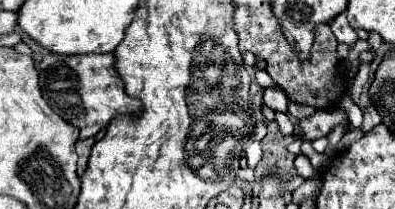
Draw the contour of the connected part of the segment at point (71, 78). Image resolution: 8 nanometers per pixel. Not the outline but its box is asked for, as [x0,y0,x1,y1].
[41,52,139,138]

